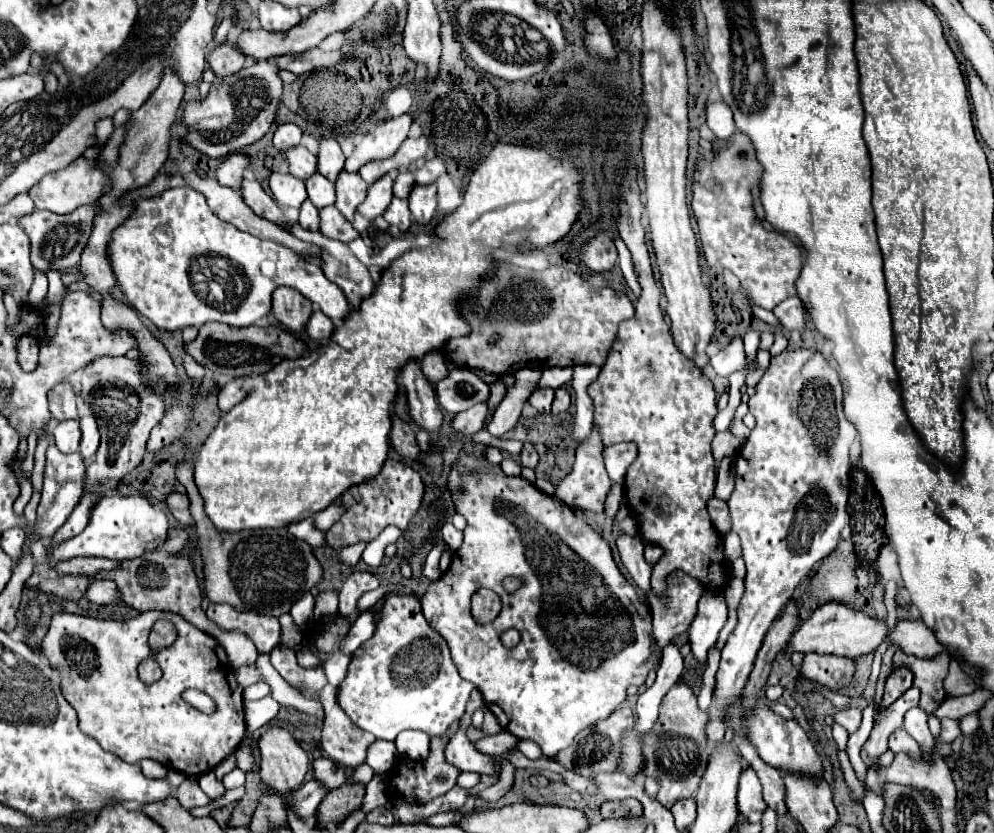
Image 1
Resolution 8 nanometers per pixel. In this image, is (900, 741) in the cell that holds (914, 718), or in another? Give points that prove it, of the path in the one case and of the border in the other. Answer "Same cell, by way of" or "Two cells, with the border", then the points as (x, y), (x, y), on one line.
Two cells, with the border (902, 728), (909, 735), (911, 735), (911, 737), (913, 737), (915, 741), (917, 741), (920, 750), (922, 750), (923, 752), (923, 757)

